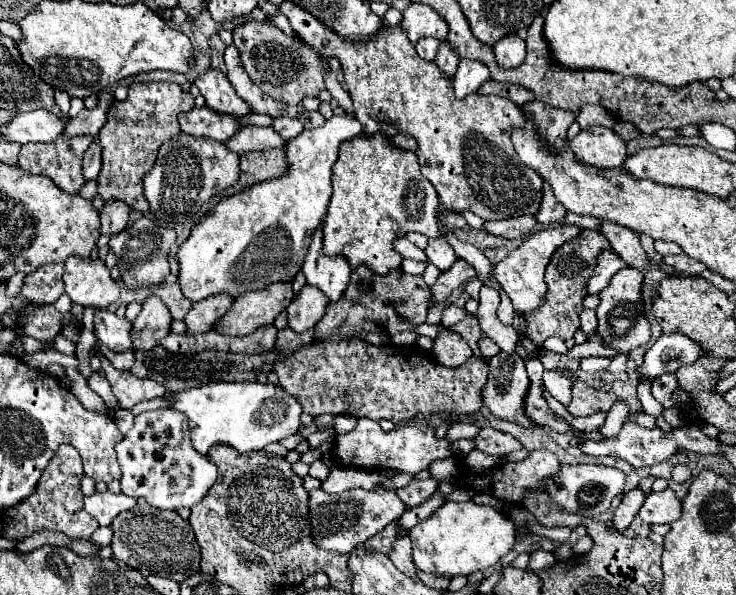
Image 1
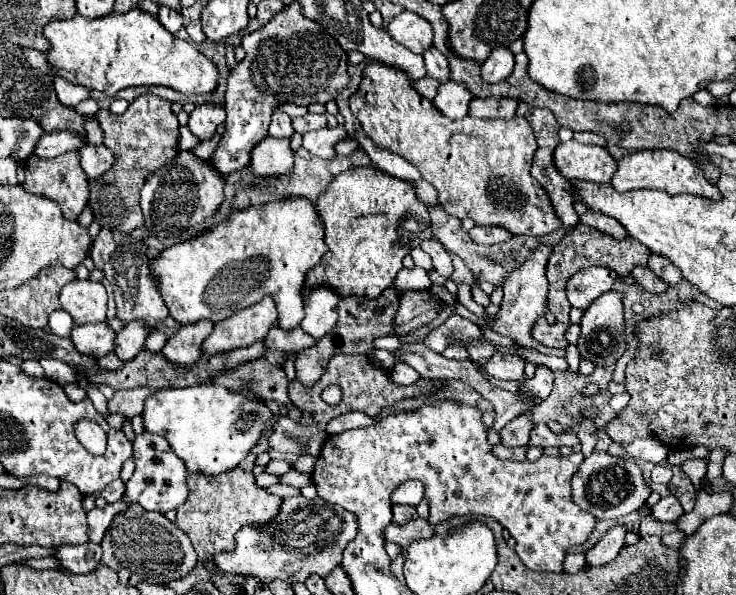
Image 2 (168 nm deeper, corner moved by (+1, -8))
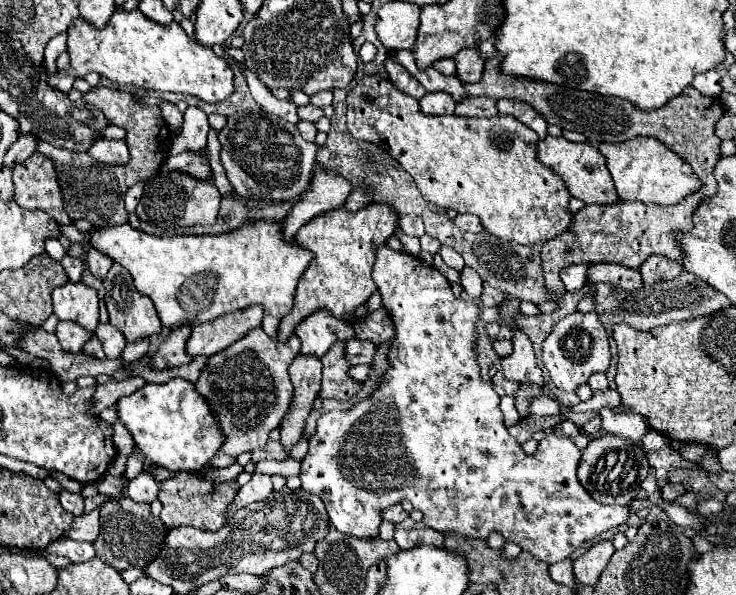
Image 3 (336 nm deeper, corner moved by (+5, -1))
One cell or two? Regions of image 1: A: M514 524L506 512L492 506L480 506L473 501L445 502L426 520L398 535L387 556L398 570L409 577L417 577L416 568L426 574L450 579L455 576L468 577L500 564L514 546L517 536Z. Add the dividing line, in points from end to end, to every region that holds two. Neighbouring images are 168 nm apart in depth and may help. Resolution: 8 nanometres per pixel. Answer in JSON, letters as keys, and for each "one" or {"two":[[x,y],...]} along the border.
{"A":{"two":[[406,533],[410,540],[411,560],[416,567]]}}

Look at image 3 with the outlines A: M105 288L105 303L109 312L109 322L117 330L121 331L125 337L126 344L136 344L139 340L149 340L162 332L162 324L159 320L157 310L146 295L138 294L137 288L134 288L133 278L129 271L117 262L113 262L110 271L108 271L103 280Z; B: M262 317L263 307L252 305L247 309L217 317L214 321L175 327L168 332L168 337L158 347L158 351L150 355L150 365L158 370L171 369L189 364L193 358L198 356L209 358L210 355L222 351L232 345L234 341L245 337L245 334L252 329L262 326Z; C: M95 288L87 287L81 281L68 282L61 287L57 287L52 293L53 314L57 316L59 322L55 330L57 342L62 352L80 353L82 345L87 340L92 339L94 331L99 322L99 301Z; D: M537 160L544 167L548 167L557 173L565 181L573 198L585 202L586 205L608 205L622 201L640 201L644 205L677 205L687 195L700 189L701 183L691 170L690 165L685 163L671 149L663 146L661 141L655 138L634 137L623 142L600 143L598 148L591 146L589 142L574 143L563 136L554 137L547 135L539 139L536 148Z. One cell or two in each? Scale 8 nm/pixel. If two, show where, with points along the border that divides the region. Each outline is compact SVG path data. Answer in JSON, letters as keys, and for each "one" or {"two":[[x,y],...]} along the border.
{"A":"one","B":{"two":[[189,325],[189,335],[184,344],[184,350],[192,358]]},"C":{"two":[[59,321],[71,320],[93,333]]},"D":{"two":[[598,148],[604,157],[606,168],[614,184],[616,194],[620,199]]}}

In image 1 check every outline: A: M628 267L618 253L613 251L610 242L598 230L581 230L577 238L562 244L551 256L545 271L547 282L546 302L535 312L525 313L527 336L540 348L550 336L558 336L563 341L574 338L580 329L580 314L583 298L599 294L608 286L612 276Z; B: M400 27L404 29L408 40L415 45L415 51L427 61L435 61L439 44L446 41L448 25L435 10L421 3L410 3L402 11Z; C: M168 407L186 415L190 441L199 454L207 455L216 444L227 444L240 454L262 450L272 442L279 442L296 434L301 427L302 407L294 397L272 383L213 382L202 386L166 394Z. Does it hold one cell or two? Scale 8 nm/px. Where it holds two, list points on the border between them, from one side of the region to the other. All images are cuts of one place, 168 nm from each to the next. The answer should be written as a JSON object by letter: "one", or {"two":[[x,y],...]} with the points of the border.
{"A":{"two":[[612,251],[606,249],[597,258],[591,273],[584,281],[583,290],[587,294]]},"B":{"two":[[440,42],[435,37],[427,36],[422,37],[414,44]]},"C":"one"}

